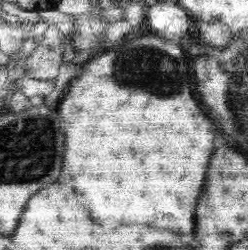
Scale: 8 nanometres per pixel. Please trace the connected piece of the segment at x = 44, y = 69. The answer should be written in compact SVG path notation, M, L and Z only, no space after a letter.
M48 26L45 33L37 39L34 52L25 60L25 74L38 80L55 80L56 76L58 76L58 68L60 68L63 63L62 60L64 60L62 54L67 49L68 40L72 40L72 33L64 36L57 27Z

